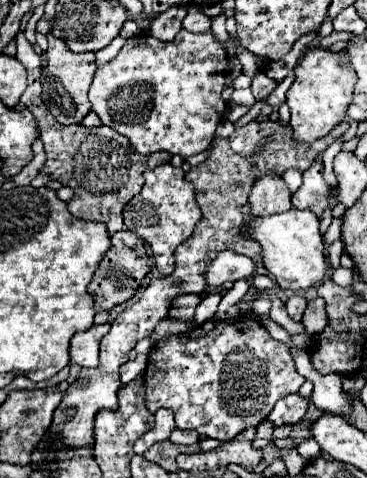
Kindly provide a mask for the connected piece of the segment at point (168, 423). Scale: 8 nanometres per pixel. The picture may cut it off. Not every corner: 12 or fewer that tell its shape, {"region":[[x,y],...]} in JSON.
{"region":[[158,409],[158,443],[176,429],[174,413]]}

